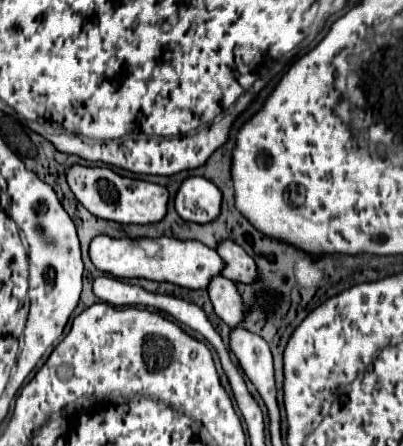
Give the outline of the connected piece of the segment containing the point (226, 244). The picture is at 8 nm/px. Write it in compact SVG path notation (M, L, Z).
M221 241L215 249L219 257L223 259L223 277L231 281L241 281L241 283L251 283L257 275L257 267L253 257L245 253L241 245L235 241Z

